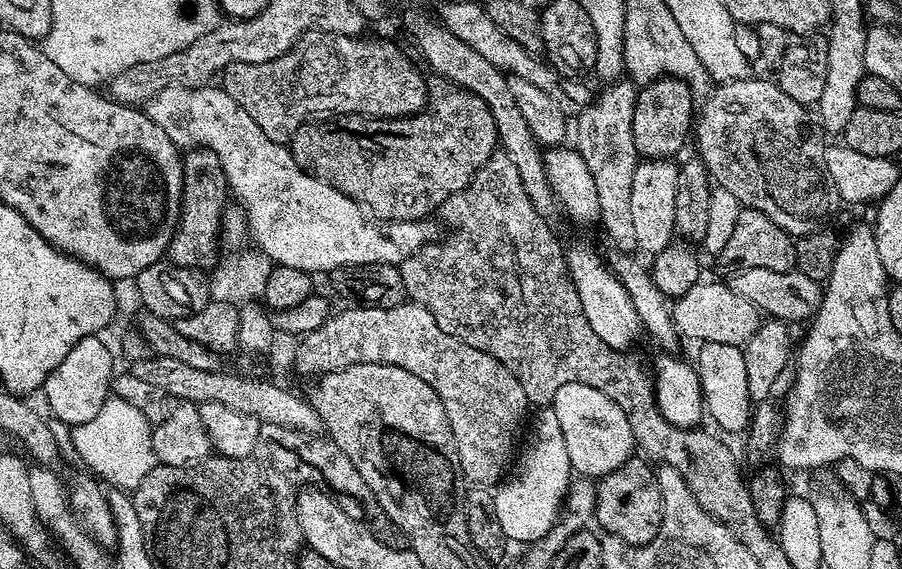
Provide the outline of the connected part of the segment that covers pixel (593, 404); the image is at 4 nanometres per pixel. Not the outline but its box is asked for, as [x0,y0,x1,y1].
[550,382,633,478]

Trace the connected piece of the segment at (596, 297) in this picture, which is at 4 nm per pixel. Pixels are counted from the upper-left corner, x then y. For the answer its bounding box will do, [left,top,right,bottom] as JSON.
[566,247,642,353]

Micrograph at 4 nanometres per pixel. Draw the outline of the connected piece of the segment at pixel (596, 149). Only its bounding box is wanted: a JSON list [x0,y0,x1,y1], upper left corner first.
[574,78,638,254]

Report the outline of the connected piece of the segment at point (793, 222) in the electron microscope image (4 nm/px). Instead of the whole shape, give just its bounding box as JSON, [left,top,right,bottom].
[694,80,838,238]

